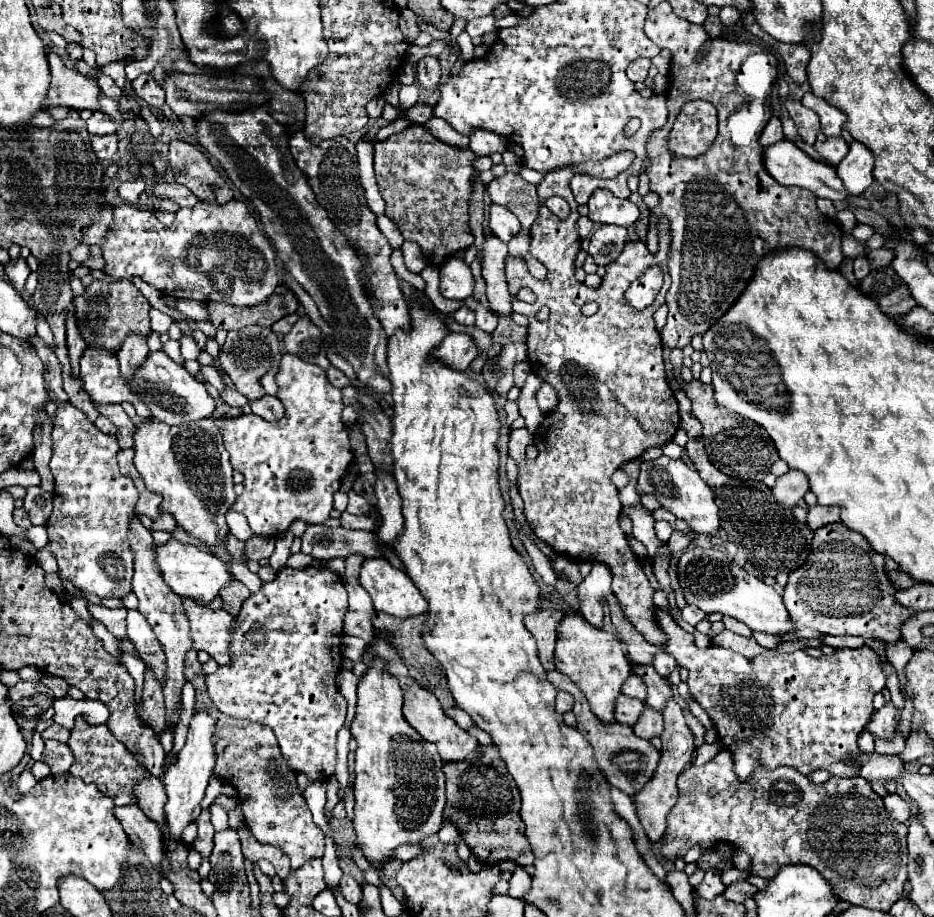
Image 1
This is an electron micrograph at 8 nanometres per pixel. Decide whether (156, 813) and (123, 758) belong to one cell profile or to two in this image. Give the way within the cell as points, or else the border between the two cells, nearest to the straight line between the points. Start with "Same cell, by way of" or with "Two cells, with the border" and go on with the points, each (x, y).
Two cells, with the border (138, 805), (139, 797), (135, 793), (136, 786), (139, 785), (141, 781), (145, 781), (148, 778), (152, 777)

